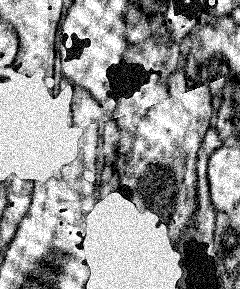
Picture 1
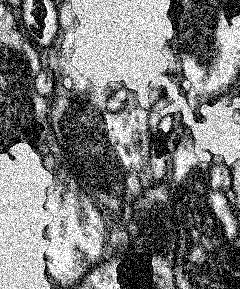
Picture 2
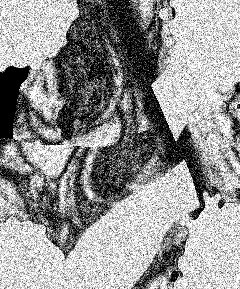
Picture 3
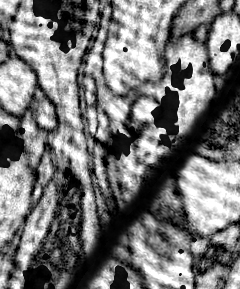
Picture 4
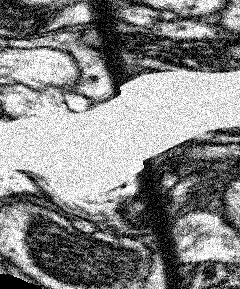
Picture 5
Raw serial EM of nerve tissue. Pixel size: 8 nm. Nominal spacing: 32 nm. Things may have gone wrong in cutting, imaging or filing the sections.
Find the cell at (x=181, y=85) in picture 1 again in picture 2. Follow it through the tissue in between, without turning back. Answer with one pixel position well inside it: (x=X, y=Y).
(x=43, y=83)

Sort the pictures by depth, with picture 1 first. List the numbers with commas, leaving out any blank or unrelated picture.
1, 3, 4, 5, 2

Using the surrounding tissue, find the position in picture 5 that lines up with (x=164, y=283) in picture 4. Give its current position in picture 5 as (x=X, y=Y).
(x=220, y=238)

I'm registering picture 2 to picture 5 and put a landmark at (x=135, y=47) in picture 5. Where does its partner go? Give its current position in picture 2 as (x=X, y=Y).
(x=187, y=181)

